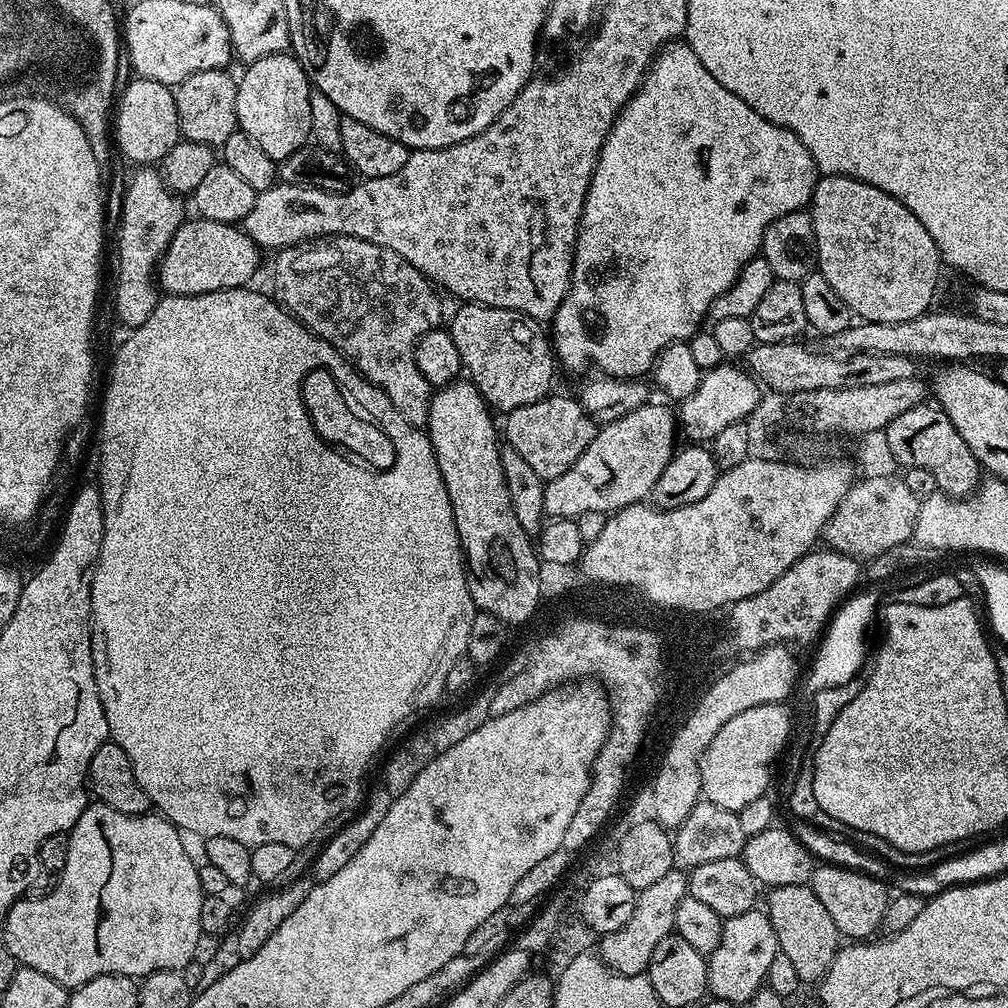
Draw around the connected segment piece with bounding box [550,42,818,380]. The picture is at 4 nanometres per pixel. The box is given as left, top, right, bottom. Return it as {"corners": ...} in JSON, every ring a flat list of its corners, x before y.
{"corners":[[673,42,665,44,659,52,656,53,656,59,648,68,648,73,644,76,644,81,640,84,640,89,634,93,632,97,624,103,624,108,616,115,616,121,612,124,612,128,608,132,606,142,600,151,600,157,596,163,594,174,590,178,590,186,586,194,586,202,582,206,582,214,580,215,580,229,576,231,576,249,574,250,574,258,572,259,572,281,568,287,568,293,564,300,558,306,558,310,550,321,550,343,555,359,558,361,559,367,564,368,568,372,584,372,587,368,596,367,597,373,606,376,615,376,617,380,634,380,644,378,644,375,651,373,656,366,656,360,660,357,660,351,666,346,677,342,687,342,701,331,703,320,708,316,708,308,714,302,714,298,718,298,718,294,726,294,726,290,730,290,730,286,738,278,738,274,746,266,746,262,750,262,761,251,764,235,766,230,778,218,782,218,782,214,790,214,791,212,799,212,807,209,812,202,812,195,816,189,818,179,818,169,814,158,810,154,810,150,802,143,795,134,790,130,786,130,782,126,778,126,774,122,770,122,766,118,762,118,762,114,758,114,754,110,750,110,750,106,746,106,746,102,742,102,742,98,738,98,738,94,730,94,730,90,726,90,726,86,722,86,722,82,718,82,718,78,714,78,714,74,710,74,710,70,706,70,706,66,702,66,702,62,698,59,698,54,694,54,694,50,686,42]]}

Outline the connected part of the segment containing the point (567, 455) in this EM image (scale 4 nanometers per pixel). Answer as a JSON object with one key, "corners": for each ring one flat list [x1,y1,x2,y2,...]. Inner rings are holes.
{"corners":[[549,394,530,406,518,406,502,420,502,436,507,447,518,450,522,458,545,482,558,478,578,462,582,450,594,442,597,421,589,416,579,399]]}

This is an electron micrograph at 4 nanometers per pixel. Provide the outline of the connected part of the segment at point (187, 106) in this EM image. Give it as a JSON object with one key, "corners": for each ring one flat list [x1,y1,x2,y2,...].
{"corners":[[223,68,214,70,202,70,198,74,190,74,182,83,175,85,176,105,178,106,178,122,180,123,180,135,190,142,202,142,213,146,223,146,230,134,238,131,236,122,236,86,237,77,231,76,231,71]]}

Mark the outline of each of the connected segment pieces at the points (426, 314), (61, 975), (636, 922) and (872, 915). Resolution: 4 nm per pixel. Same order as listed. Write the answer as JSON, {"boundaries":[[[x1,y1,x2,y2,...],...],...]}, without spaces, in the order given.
{"boundaries":[[[322,236,299,246,282,248,275,253,276,265,272,268,272,280,276,283,275,299,285,312,291,312,300,323,306,325,318,338,330,342,370,383,378,386,394,402,398,414,406,422,417,426,427,425,428,404,432,400,433,385,422,378,422,370,416,365,416,343,431,328,441,327,440,300,431,280,419,272,406,258,378,246,374,242,359,240,353,236]],[[99,802,89,803,68,836,66,870,61,874,60,881,56,883,56,889,49,896,43,896,37,900,27,898,17,900,16,905,8,912,8,917,2,922,2,928,4,928,2,942,10,950,10,954,14,954,17,965,38,970,40,973,46,974,46,978,54,978,54,982,58,982,69,990,81,988,86,982,99,976,143,978,150,975,151,972,183,970,191,960,194,960,194,948,201,934,198,914,202,914,202,902,205,898,202,886,198,882,197,861,192,861,192,856,188,853,183,838,185,839,181,829,159,814,131,816,122,814]],[[673,870,666,878,658,878,658,882,639,889,634,914,630,914,630,922,622,926,622,930,603,933,599,937,598,955,611,971,620,976,639,976,647,973,648,963,662,938,673,935,676,923,674,914,678,910,678,902,688,895,688,878,683,871]],[[825,863,813,871,810,887,814,894,818,894,818,902,826,906,830,918,834,918,834,926,838,926,841,937,860,942,871,937,871,932,876,927,879,929,883,925,890,899,890,892,884,889,884,882,883,879,867,876,864,872]]]}

